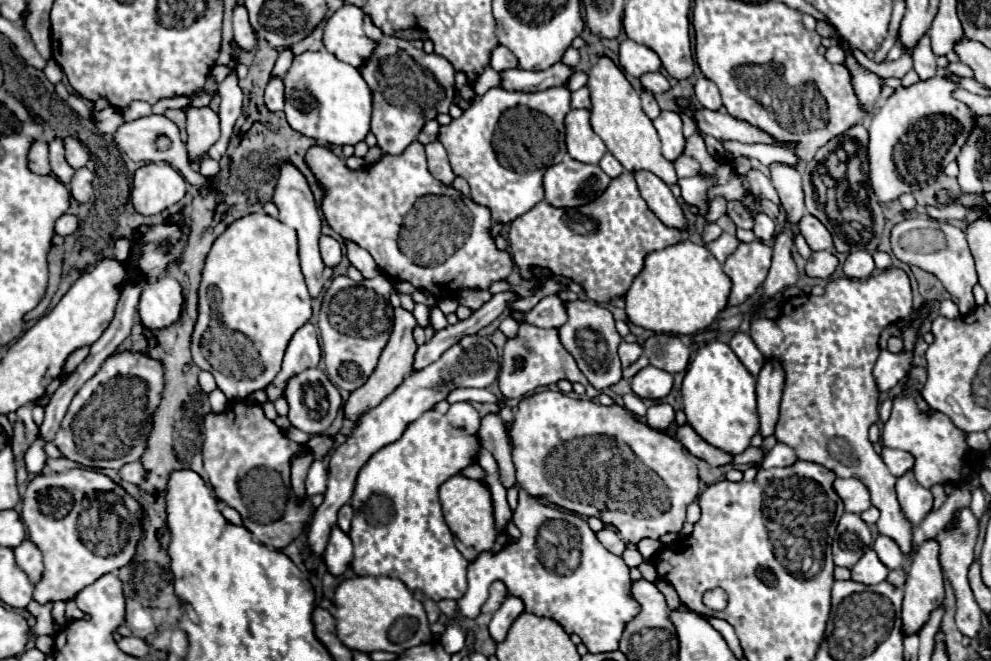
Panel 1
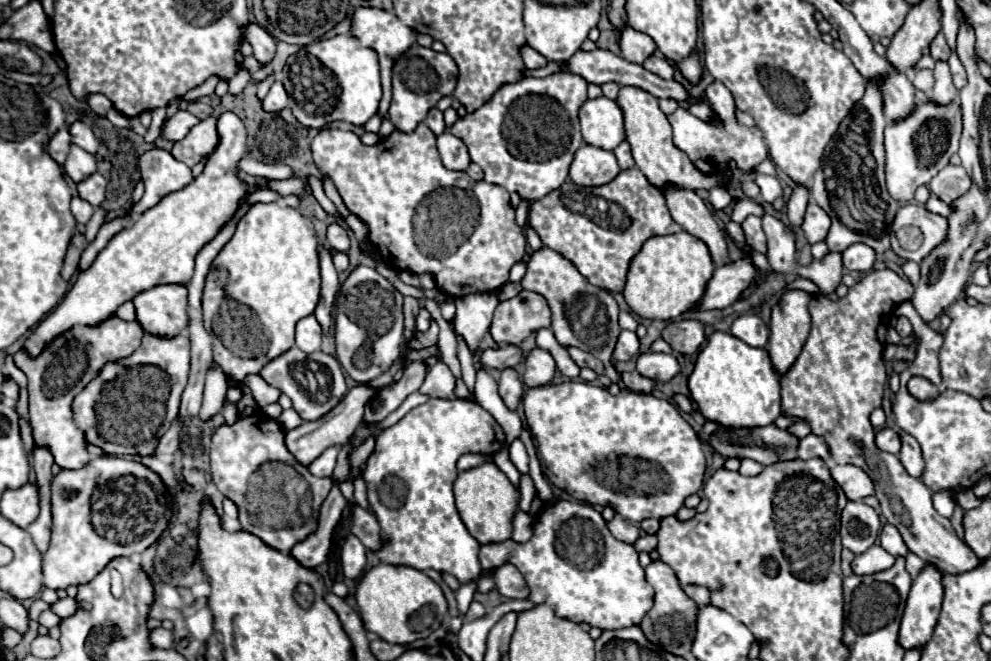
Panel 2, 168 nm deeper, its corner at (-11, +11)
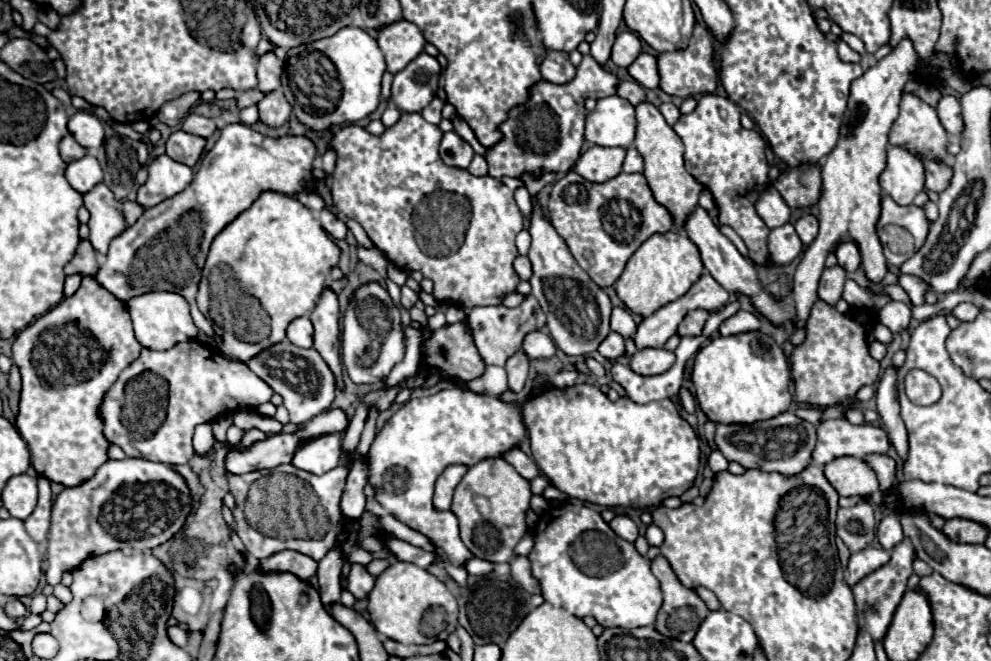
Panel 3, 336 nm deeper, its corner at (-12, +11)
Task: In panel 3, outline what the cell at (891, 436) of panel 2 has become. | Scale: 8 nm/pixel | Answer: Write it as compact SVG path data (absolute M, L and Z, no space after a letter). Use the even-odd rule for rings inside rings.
M834 419L834 421L824 421L818 425L818 441L812 451L812 461L816 465L826 465L838 457L864 457L870 453L888 453L890 449L890 439L888 433L878 427L878 425L852 425L846 419Z

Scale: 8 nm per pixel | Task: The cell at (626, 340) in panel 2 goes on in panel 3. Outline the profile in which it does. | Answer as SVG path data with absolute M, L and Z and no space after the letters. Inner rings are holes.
M610 333L602 345L600 345L600 355L604 355L606 359L618 359L626 353L626 345L624 345L624 337L620 337L620 333Z

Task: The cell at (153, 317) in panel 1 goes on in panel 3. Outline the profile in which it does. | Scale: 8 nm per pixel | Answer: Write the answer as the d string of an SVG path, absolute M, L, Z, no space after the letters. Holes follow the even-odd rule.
M144 293L140 297L132 297L132 301L128 301L126 305L134 323L136 339L140 341L142 347L164 351L174 347L180 341L196 339L198 335L198 329L190 315L188 301L178 293Z

